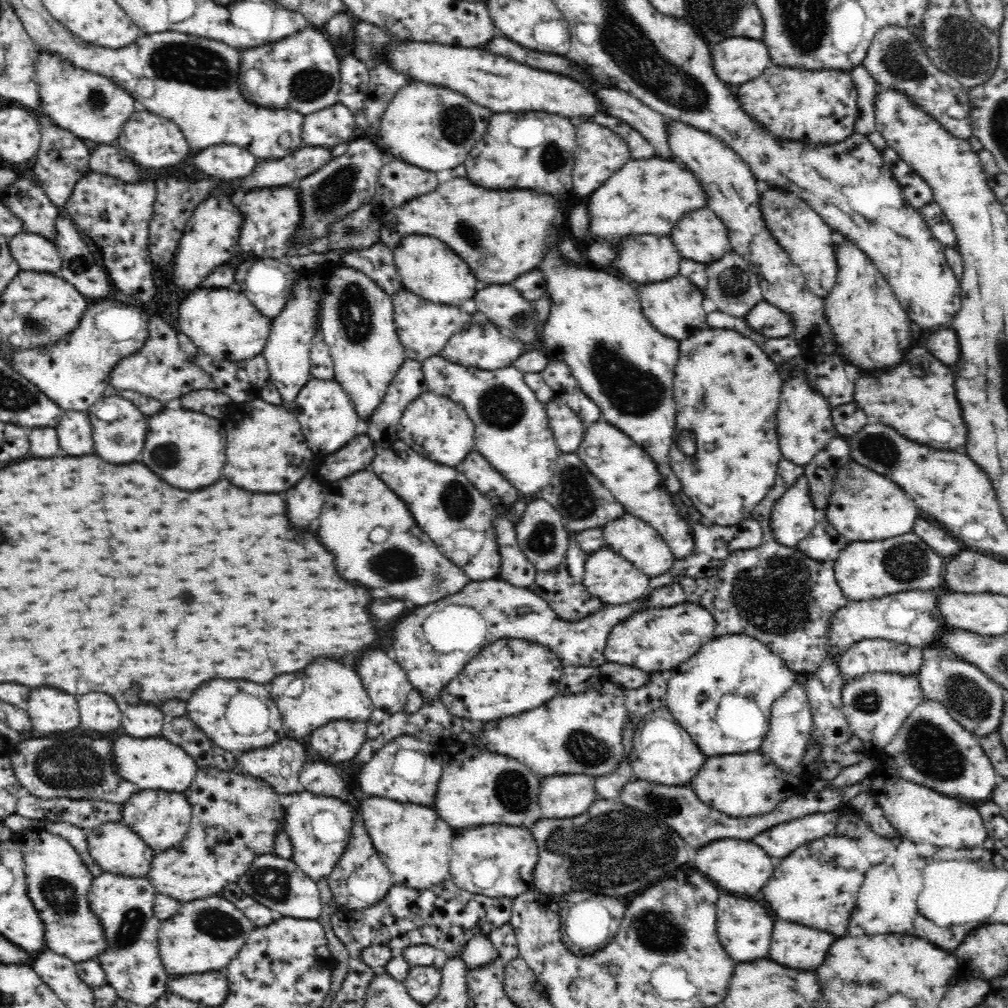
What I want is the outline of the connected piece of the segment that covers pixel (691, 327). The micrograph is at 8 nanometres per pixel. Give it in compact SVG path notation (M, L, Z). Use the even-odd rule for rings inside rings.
M678 275L662 282L644 284L638 288L638 292L644 317L658 333L681 341L709 328L706 325L707 314L702 307L705 300L703 291L688 278Z

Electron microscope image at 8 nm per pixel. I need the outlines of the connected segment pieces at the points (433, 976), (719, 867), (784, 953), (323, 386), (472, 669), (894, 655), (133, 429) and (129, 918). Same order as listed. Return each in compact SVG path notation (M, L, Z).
M412 966L403 983L416 1002L427 1005L438 996L441 974L432 966Z
M721 838L710 844L702 845L702 848L692 851L691 864L702 875L716 882L716 886L722 886L728 892L754 896L760 892L772 876L776 860L760 849L758 845L736 838Z
M776 920L768 958L782 966L798 970L814 970L824 962L826 952L834 940L836 938L832 934Z
M312 378L306 382L294 400L294 414L296 414L298 422L302 424L302 432L306 436L308 446L314 452L324 452L324 454L336 452L342 446L346 446L346 442L350 442L354 436L362 434L362 432L358 432L358 430L362 430L362 426L360 426L362 422L354 408L354 402L335 379Z
M519 638L488 644L438 694L451 715L471 721L494 720L532 710L557 696L564 665L550 648Z
M884 638L854 642L837 661L845 682L866 672L891 672L914 676L922 666L922 651Z
M107 393L106 396L108 398L101 398L90 406L88 414L86 414L90 416L90 422L94 426L96 454L112 464L132 462L144 448L144 438L146 438L146 428L148 428L146 422L148 422L150 415L142 414L130 400L112 396L110 393Z
M103 872L93 878L87 894L89 907L100 919L107 938L106 952L100 953L96 958L104 969L107 984L116 991L120 999L141 1007L154 1004L168 992L168 974L159 955L161 921L156 920L152 912L156 890L146 878Z

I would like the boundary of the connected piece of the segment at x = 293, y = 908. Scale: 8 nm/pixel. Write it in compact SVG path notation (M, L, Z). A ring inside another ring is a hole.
M274 854L256 857L238 878L238 886L246 896L271 908L279 916L309 920L317 920L321 916L321 896L317 882L300 870L291 858L280 858Z

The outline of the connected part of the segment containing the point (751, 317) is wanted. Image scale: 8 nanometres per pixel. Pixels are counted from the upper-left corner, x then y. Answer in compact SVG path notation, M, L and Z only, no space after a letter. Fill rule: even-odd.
M767 301L756 304L744 318L750 329L765 338L791 337L794 332L794 322L790 315Z

